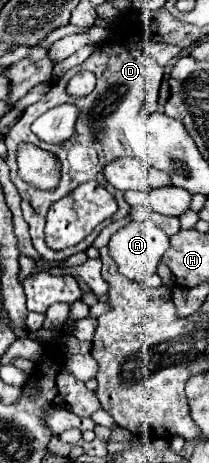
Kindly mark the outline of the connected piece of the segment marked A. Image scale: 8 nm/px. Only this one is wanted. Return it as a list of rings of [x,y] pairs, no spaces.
[[[130,216],[130,222],[120,228],[112,238],[110,238],[110,254],[114,258],[114,262],[118,264],[118,270],[130,278],[130,280],[138,280],[138,282],[144,282],[148,276],[156,274],[156,268],[164,256],[164,252],[168,250],[170,242],[168,242],[168,236],[150,220],[144,220],[144,222],[138,222]]]

